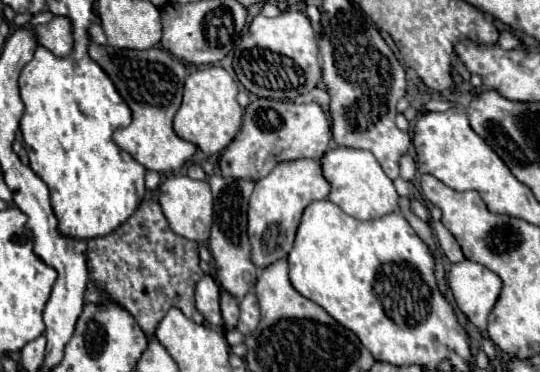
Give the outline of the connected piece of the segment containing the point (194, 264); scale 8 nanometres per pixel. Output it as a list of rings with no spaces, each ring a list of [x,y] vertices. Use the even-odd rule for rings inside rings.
[[[144,200],[134,216],[118,230],[102,238],[88,240],[86,256],[90,282],[98,290],[102,282],[106,294],[136,318],[148,338],[154,336],[156,326],[172,306],[180,308],[196,324],[204,324],[194,302],[196,282],[204,276],[198,248],[198,242],[186,240],[170,230],[156,200]]]

